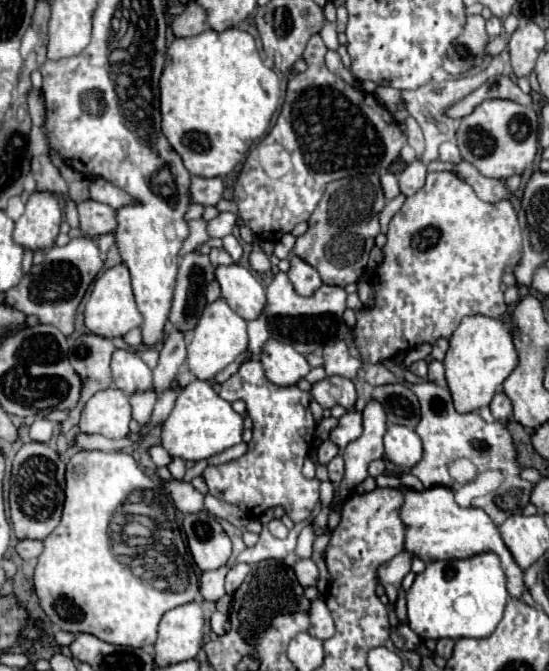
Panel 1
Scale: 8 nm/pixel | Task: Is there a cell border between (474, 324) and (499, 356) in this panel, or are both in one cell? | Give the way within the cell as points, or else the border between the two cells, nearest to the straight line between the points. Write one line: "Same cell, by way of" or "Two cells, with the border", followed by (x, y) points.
Same cell, by way of (480, 332)

